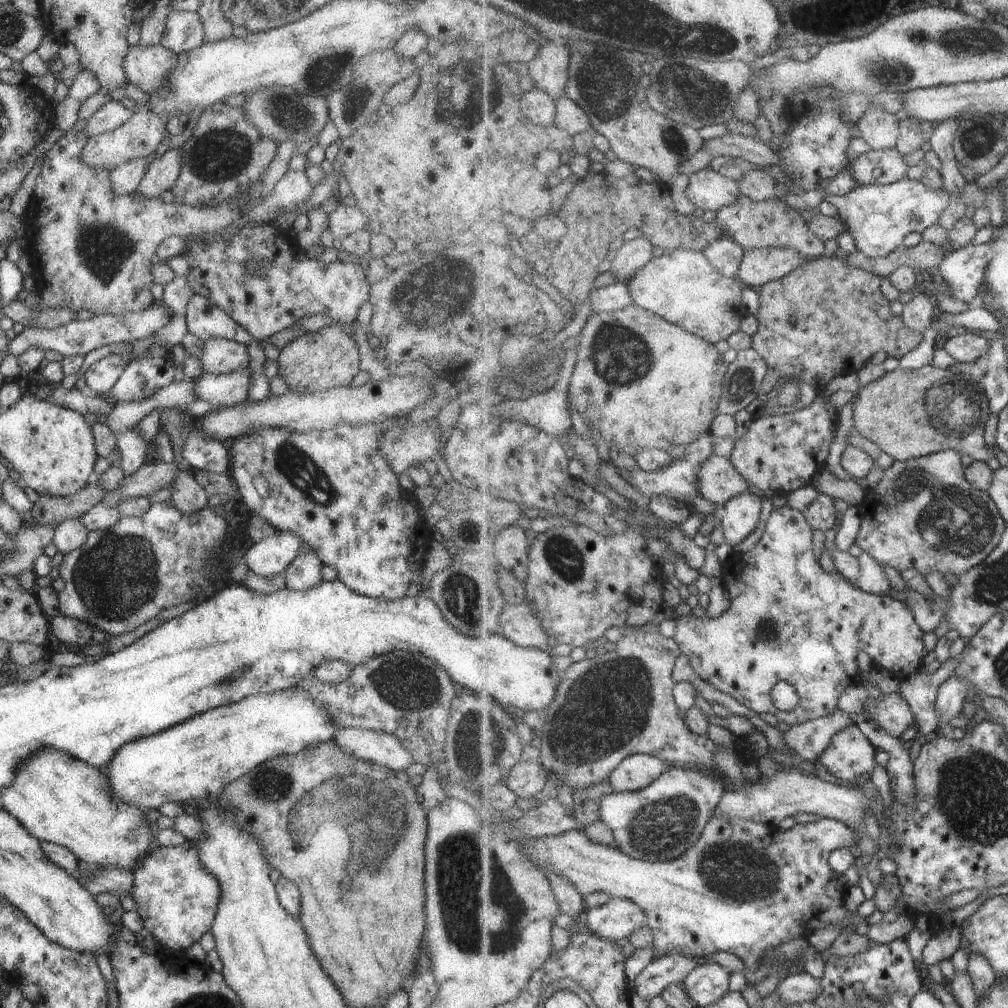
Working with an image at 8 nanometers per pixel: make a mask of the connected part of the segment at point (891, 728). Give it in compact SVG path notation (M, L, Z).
M900 693L868 699L864 710L873 716L877 724L881 724L883 730L887 730L895 738L901 738L907 728L917 727L915 712Z

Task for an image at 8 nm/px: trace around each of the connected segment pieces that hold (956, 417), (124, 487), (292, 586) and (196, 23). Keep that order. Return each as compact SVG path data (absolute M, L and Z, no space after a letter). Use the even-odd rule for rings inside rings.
M931 364L916 370L897 368L859 389L854 400L854 431L878 445L894 461L908 462L952 449L974 461L989 462L991 451L985 444L989 400L979 379L972 378L962 370L939 369Z
M173 460L170 463L143 463L133 474L125 476L115 490L111 490L107 496L104 495L101 502L113 507L117 506L117 502L121 502L123 496L145 497L153 490L167 487L177 476L177 470L179 465L176 465Z
M299 551L283 570L286 589L291 591L305 591L314 588L322 582L321 569L323 562L319 560L317 552Z
M170 10L160 44L174 54L192 50L203 43L203 24L196 12Z

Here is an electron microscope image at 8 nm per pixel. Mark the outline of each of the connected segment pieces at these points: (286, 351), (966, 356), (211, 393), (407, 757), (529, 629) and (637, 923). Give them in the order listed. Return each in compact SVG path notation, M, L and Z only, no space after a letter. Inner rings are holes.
M333 320L329 326L323 326L317 332L302 334L281 348L276 360L277 375L285 380L289 391L312 394L329 388L351 386L359 371L359 352L353 338L342 331L342 325Z
M965 332L965 334L947 339L943 344L943 349L954 356L959 364L964 364L967 360L975 362L975 360L979 360L981 356L985 356L987 352L990 352L989 342L990 340L981 338L979 334Z
M248 369L226 374L202 372L196 380L196 396L211 406L231 407L243 403L249 392L250 373Z
M342 727L332 740L345 754L390 770L405 771L413 762L411 752L407 752L395 736L385 732Z
M526 603L507 605L502 614L501 635L522 647L535 647L549 651L547 630L543 627L541 616Z
M611 897L605 905L599 908L587 910L586 920L595 935L614 943L618 940L629 940L632 935L639 932L641 928L647 928L649 924L647 912L639 904L635 904L633 900L628 900L627 898L616 897Z

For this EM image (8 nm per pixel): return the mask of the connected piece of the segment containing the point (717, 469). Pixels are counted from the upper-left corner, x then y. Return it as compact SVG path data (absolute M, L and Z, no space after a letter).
M712 455L699 472L699 494L713 504L724 506L750 490L755 489L737 472L733 462L723 456Z

